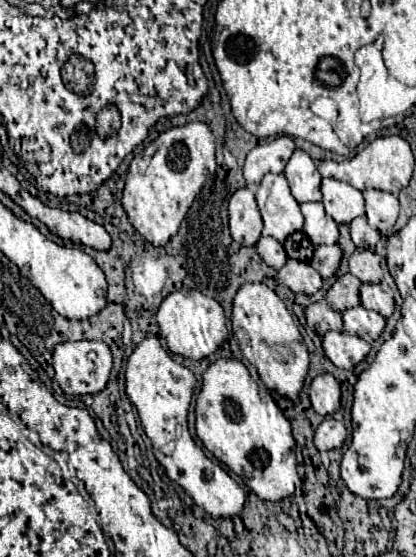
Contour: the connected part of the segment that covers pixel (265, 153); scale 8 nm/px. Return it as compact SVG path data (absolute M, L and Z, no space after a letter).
M275 137L273 141L259 143L255 149L247 153L243 175L247 185L259 185L265 173L283 173L291 153L295 151L295 143L291 137Z

